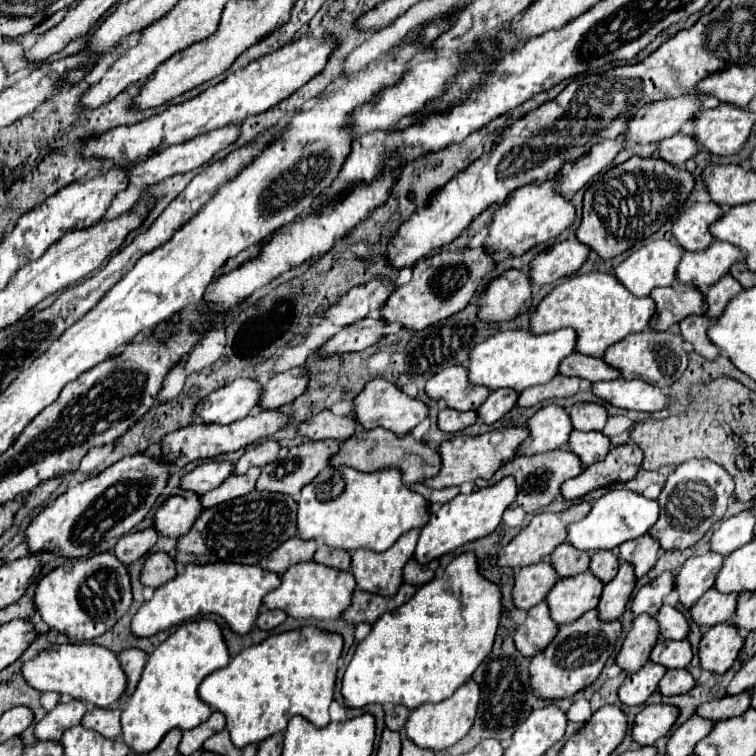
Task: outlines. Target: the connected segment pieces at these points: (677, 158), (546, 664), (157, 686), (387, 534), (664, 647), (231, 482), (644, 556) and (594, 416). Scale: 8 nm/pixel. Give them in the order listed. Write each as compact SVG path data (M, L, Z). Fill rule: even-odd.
M677 132L675 136L671 138L665 138L661 142L661 148L659 148L659 158L663 160L671 160L671 164L685 164L689 158L693 158L697 152L699 152L699 142L693 134L683 134L683 132Z
M597 610L585 612L579 620L575 620L575 624L561 626L555 640L531 660L531 668L529 668L531 688L535 688L537 696L549 700L571 698L573 694L587 688L599 678L605 662L615 650L615 642L619 634L621 634L621 622L619 620L603 622Z
M211 618L181 624L159 648L149 656L143 676L121 714L123 740L133 752L151 752L171 728L195 728L211 716L211 706L199 698L199 684L211 672L227 666L229 648L221 634L221 626Z
M329 466L299 492L297 528L303 540L321 540L331 548L369 548L383 552L411 528L423 528L429 520L429 502L407 488L399 468L359 472L349 466Z
M659 640L651 652L651 660L665 668L687 668L693 658L689 640Z
M255 466L255 468L249 468L241 476L231 474L221 486L217 486L215 490L211 490L211 492L207 492L207 494L201 496L203 508L211 508L215 504L221 504L221 502L227 502L231 498L237 498L237 496L243 496L243 494L251 492L255 488L255 482L259 478L259 472L261 472L261 468Z
M643 534L635 540L627 540L619 546L619 558L635 566L637 578L645 576L655 566L659 552L661 552L661 544L649 534Z
M579 402L571 408L571 422L575 430L603 430L607 424L607 410L603 404Z

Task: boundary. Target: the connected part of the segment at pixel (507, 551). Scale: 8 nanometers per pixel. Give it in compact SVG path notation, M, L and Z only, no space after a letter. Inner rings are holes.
M579 502L579 504L573 504L571 508L563 510L563 512L541 512L537 514L499 554L499 564L501 566L511 566L511 568L517 568L517 566L529 566L529 564L537 564L541 560L545 560L559 544L565 542L567 538L567 526L571 522L577 522L581 518L587 516L587 512L591 510L591 502Z

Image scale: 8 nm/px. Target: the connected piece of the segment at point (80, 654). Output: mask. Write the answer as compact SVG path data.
M89 642L59 644L57 648L43 650L37 658L23 664L23 676L33 688L41 692L55 690L101 708L115 706L127 690L127 674L123 672L119 658L109 648Z

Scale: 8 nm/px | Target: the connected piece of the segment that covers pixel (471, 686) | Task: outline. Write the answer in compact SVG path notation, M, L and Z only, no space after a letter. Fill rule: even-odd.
M467 680L451 698L437 702L437 704L423 704L419 708L415 708L405 724L407 736L419 746L419 748L429 748L429 750L445 750L449 746L453 746L457 740L461 740L463 736L467 736L467 732L471 730L473 722L475 722L475 714L479 708L479 684L475 680Z

